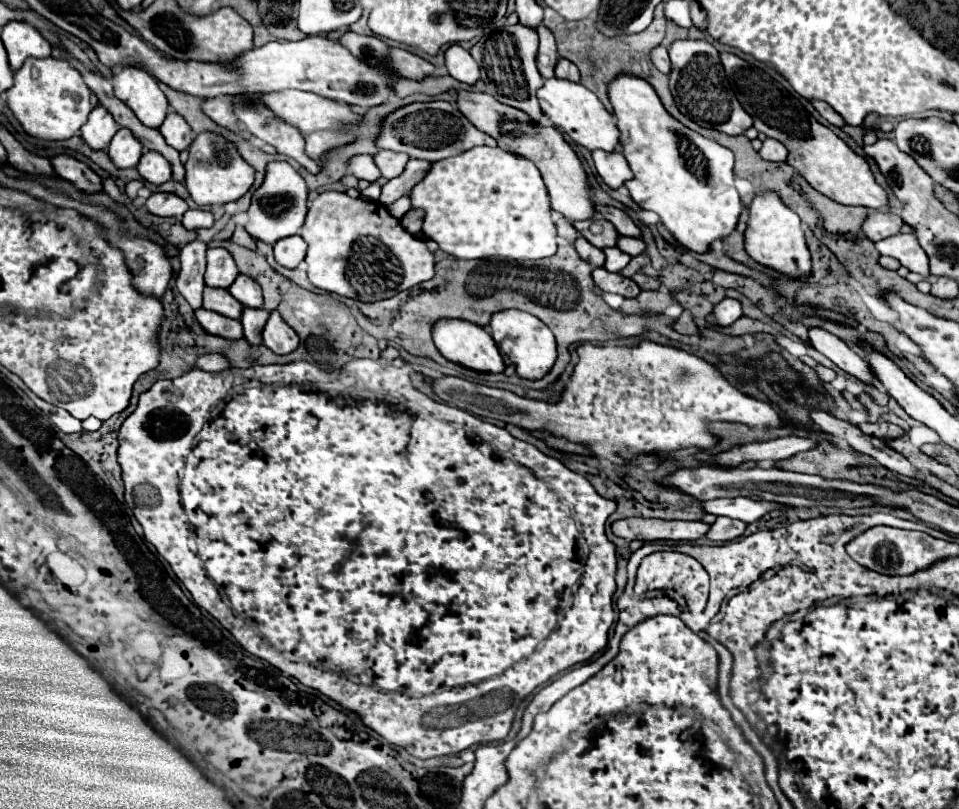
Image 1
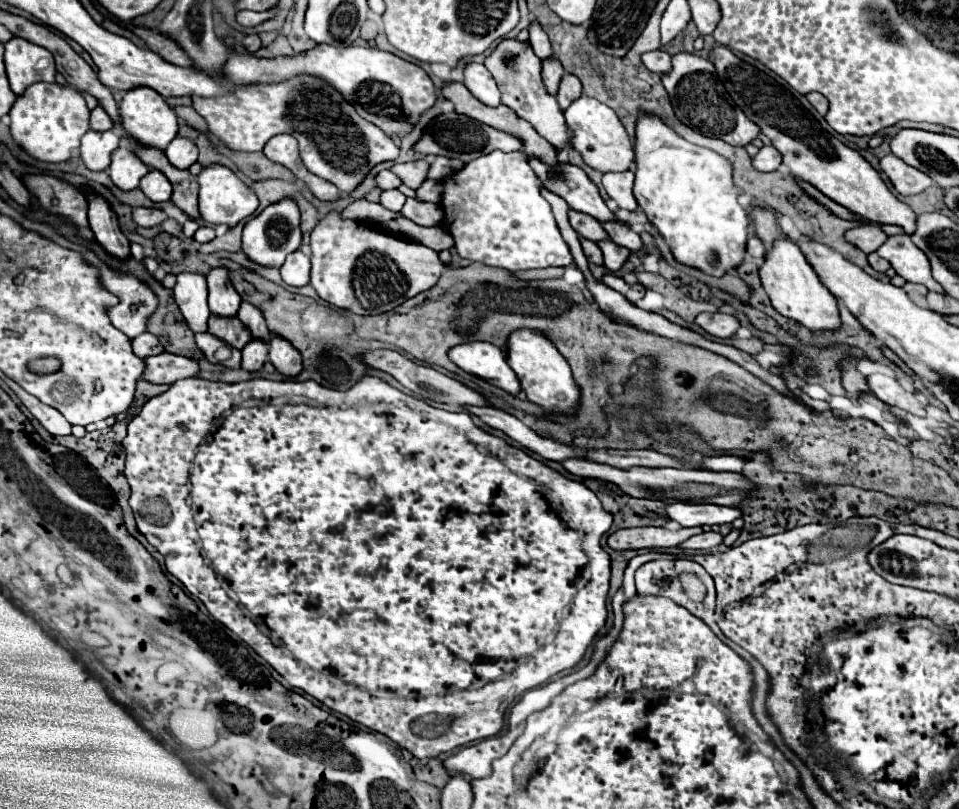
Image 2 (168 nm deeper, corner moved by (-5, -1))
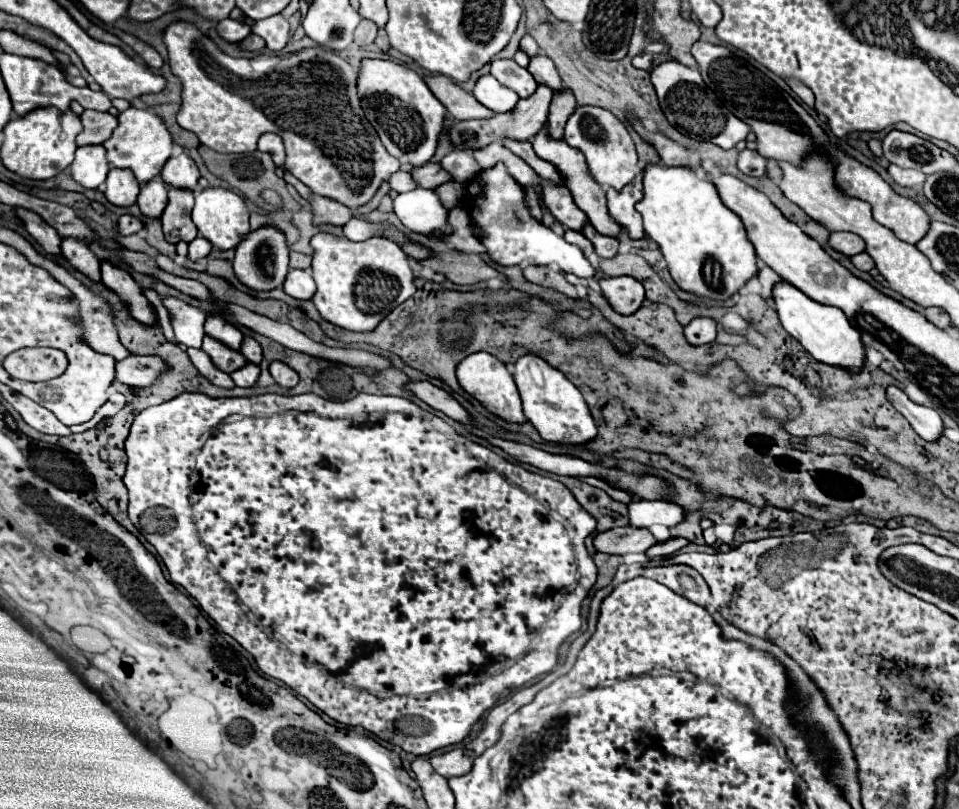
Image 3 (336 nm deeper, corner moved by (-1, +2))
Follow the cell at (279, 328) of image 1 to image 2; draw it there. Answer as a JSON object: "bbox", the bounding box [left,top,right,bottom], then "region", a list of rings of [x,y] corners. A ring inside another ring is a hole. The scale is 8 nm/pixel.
{"bbox":[269,336,303,376],"region":[[[273,336],[269,342],[269,360],[283,376],[297,376],[303,368],[301,354],[279,336]]]}

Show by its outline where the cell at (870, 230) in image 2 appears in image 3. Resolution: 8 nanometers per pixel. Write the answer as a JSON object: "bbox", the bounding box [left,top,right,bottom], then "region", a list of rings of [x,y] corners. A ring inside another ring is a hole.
{"bbox":[829,231,865,257],"region":[[[837,231],[837,233],[831,233],[829,237],[829,245],[835,249],[835,251],[841,251],[849,257],[865,251],[865,241],[855,235],[855,233],[849,233],[849,231]]]}

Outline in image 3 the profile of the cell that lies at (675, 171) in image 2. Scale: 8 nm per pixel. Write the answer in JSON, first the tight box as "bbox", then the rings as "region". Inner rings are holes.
{"bbox":[635,161,757,301],"region":[[[663,161],[647,163],[647,167],[643,169],[643,199],[635,205],[635,209],[643,215],[645,235],[659,245],[667,261],[669,273],[681,289],[725,301],[757,273],[757,255],[751,241],[747,239],[743,221],[721,201],[715,183],[709,181],[701,171],[683,165],[665,165]]]}

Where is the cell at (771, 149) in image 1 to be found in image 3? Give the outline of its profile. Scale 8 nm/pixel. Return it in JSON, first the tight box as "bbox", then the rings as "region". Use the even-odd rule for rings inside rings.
{"bbox":[737,149,767,177],"region":[[[743,149],[739,153],[737,165],[739,165],[741,173],[745,173],[745,175],[761,177],[767,173],[767,159],[763,155],[759,155],[757,151],[751,151],[751,149]]]}

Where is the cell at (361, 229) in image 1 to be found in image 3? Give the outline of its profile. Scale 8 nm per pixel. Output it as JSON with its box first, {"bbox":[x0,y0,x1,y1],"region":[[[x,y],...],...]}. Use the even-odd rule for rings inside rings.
{"bbox":[311,233,415,331],"region":[[[317,233],[311,239],[313,247],[313,279],[317,283],[317,291],[313,295],[313,303],[319,309],[321,317],[333,325],[351,331],[369,331],[375,329],[377,323],[397,305],[407,301],[415,291],[415,273],[411,269],[411,261],[407,253],[389,239],[373,237],[367,241],[349,241],[347,237],[337,237],[333,233]]]}

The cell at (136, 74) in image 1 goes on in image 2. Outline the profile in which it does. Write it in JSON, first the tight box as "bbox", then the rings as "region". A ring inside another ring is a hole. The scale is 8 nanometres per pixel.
{"bbox":[119,88,179,150],"region":[[[133,88],[133,90],[125,92],[121,106],[119,106],[119,114],[121,114],[121,124],[125,128],[125,134],[145,148],[165,150],[169,146],[169,142],[177,136],[177,130],[179,130],[175,112],[167,106],[165,98],[159,96],[151,88]]]}

